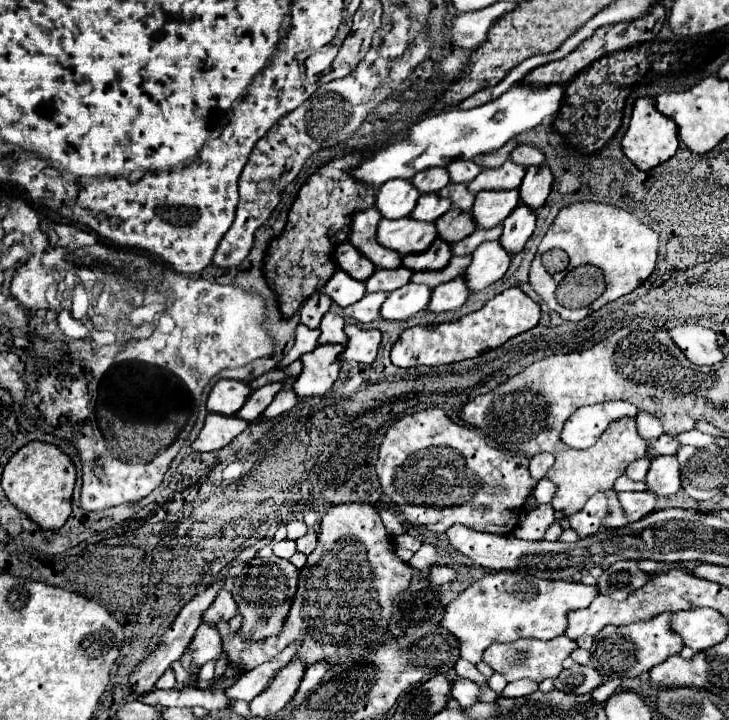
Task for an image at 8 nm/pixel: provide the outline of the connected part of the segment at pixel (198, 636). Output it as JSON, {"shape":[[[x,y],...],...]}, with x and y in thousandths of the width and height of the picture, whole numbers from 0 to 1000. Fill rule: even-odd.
{"shape":[[[276,867],[259,894],[259,906],[267,925],[278,925],[287,917],[298,917],[306,906],[303,883],[295,872],[295,867]]]}

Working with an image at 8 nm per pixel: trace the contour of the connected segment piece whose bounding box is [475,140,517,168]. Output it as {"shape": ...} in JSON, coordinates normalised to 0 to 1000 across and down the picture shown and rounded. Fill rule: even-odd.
{"shape":[[[698,194],[690,206],[684,206],[684,211],[671,211],[668,217],[652,217],[652,225],[660,233],[682,233],[682,231],[687,231],[698,219],[698,214],[701,214],[701,208],[706,203],[709,203],[709,194]]]}

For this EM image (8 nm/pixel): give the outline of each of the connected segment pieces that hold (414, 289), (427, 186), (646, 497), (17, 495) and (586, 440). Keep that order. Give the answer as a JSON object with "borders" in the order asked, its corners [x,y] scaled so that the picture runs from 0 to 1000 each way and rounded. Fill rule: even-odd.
{"borders":[[[[556,394],[553,400],[545,400],[534,408],[534,414],[523,425],[523,439],[531,444],[556,444],[572,436],[575,431],[586,428],[591,417],[588,400],[583,394]]],[[[586,233],[586,239],[572,239],[564,253],[578,269],[583,269],[583,267],[602,267],[616,250],[619,247],[613,244],[610,233]]],[[[846,683],[846,689],[855,711],[860,711],[860,725],[874,725],[882,717],[898,711],[898,683]]],[[[43,614],[32,619],[7,647],[1,669],[12,697],[43,719],[56,736],[84,733],[97,714],[97,686],[103,675],[103,647],[78,619]]],[[[827,558],[791,567],[770,600],[770,611],[786,622],[808,622],[833,597],[833,592],[852,581],[871,581],[874,567],[863,558]]]]}

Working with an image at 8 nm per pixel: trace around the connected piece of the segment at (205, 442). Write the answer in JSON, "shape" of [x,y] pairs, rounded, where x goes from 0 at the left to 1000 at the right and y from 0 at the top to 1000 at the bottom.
{"shape":[[[287,572],[281,581],[281,592],[265,614],[265,625],[289,628],[311,619],[322,606],[328,606],[339,594],[339,586],[325,578],[306,578],[298,572]]]}

